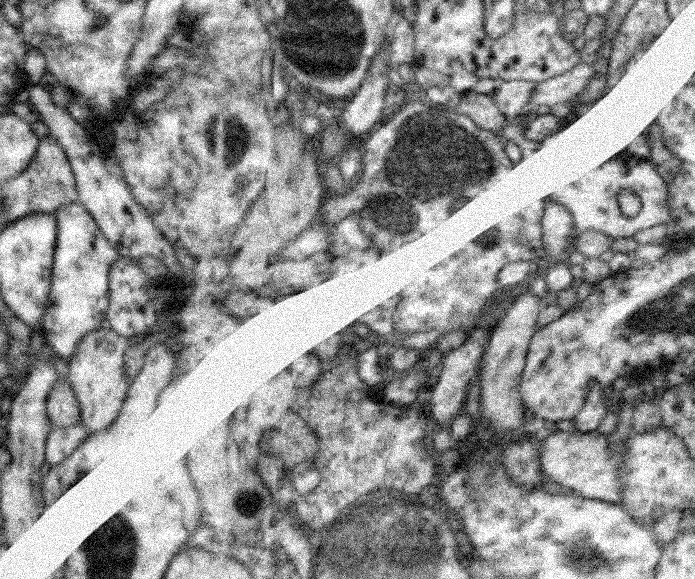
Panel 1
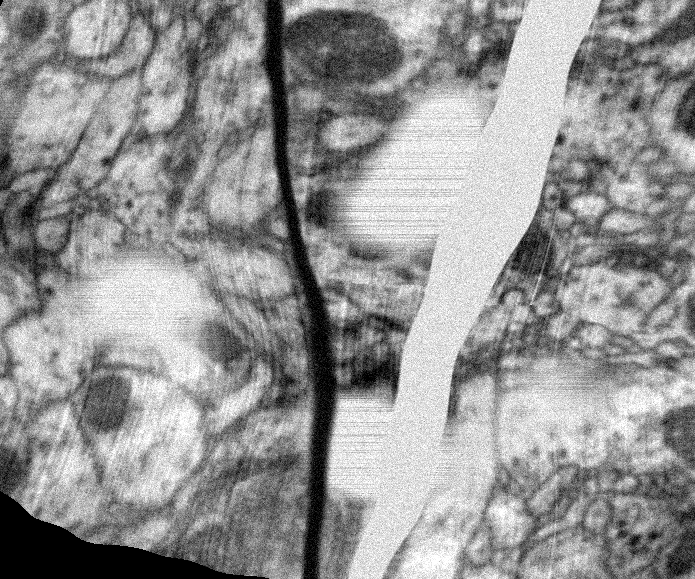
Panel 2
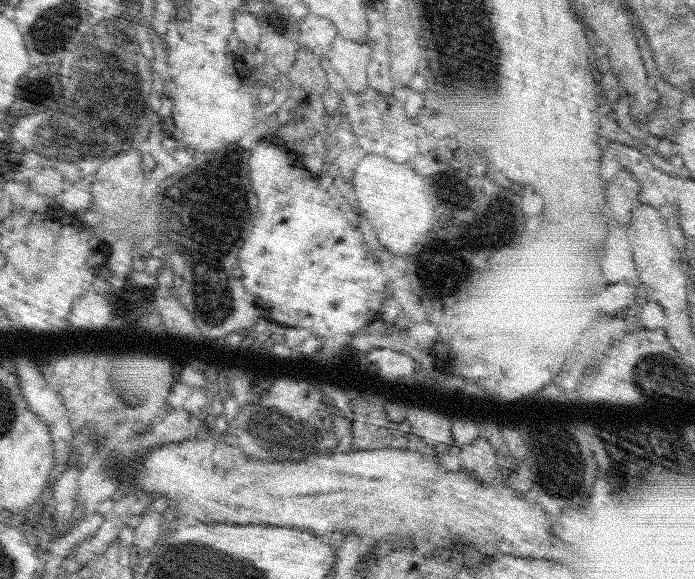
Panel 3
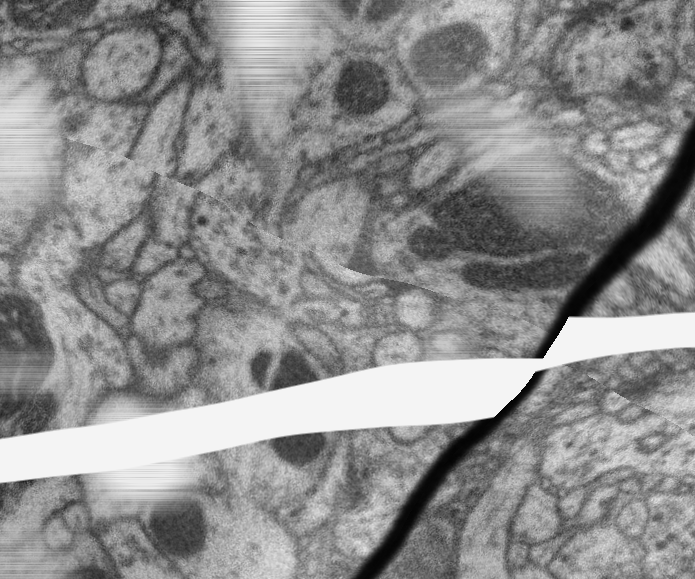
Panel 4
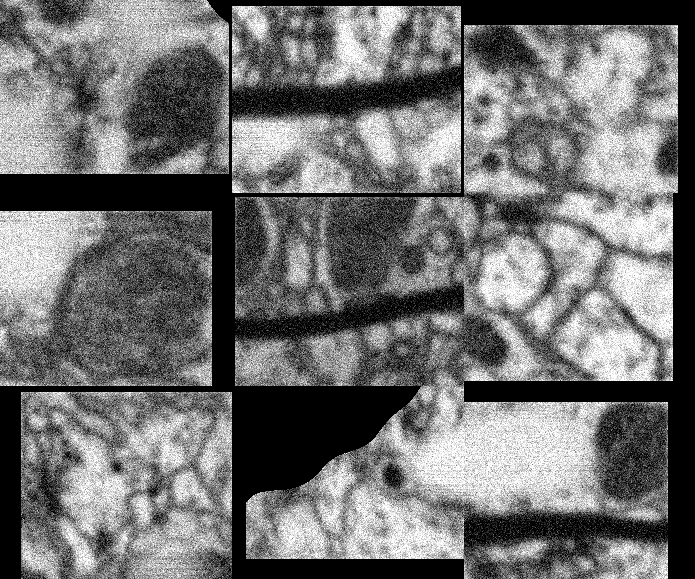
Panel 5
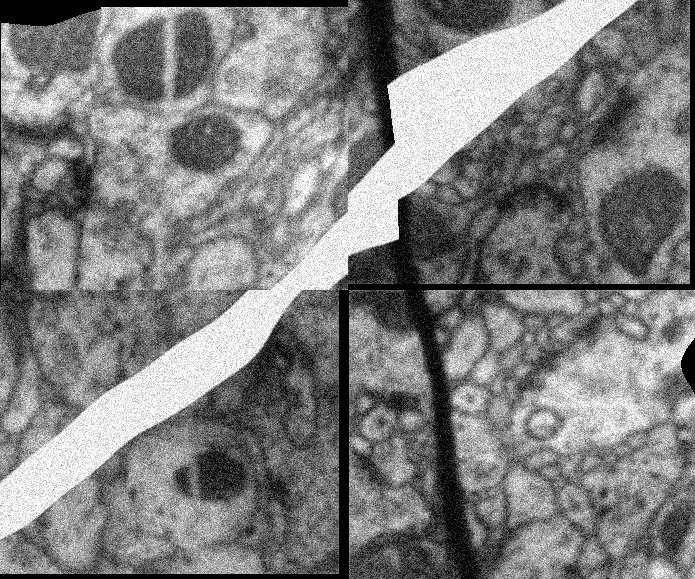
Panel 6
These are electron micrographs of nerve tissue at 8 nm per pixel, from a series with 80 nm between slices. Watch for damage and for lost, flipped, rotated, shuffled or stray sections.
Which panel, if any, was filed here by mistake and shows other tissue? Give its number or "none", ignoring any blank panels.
3

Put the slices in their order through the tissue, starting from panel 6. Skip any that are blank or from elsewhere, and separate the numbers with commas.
6, 4, 2, 5, 1

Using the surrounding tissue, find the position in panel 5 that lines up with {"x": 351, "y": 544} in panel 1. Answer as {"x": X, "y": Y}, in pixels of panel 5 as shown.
{"x": 88, "y": 311}

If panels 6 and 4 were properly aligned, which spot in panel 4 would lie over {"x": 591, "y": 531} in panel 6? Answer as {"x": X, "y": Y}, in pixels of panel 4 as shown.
{"x": 634, "y": 549}

